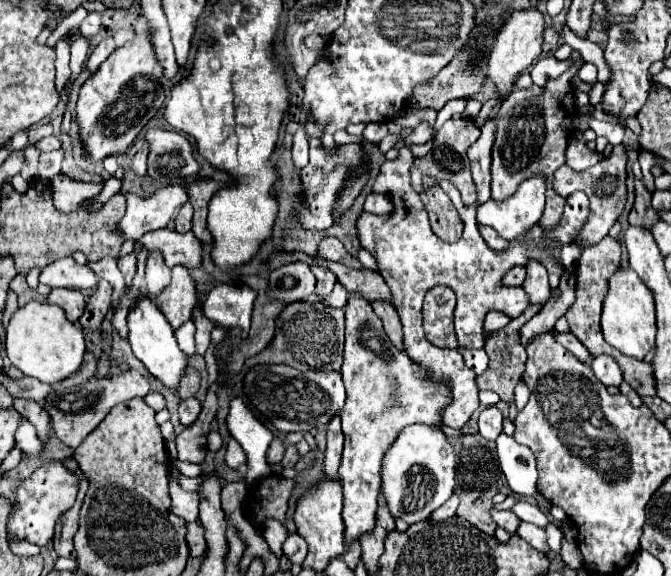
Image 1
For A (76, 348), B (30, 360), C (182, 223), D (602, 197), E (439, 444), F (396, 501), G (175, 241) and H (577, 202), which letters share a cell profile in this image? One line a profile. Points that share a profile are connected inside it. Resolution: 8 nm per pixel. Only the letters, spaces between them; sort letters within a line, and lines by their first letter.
A B
C
D
E F
G
H

